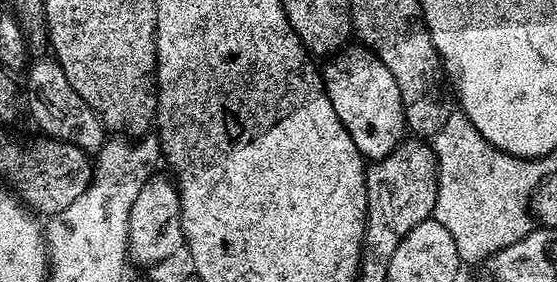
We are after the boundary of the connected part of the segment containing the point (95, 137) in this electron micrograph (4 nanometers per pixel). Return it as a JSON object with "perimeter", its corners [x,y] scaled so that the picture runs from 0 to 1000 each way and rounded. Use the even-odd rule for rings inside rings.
{"perimeter":[[[99,206],[56,216],[50,255],[50,397],[65,422],[81,486],[126,504],[160,546],[178,535],[190,493],[190,457],[174,411],[147,348],[140,348],[140,319],[126,305],[118,262],[111,262],[111,234]]]}

